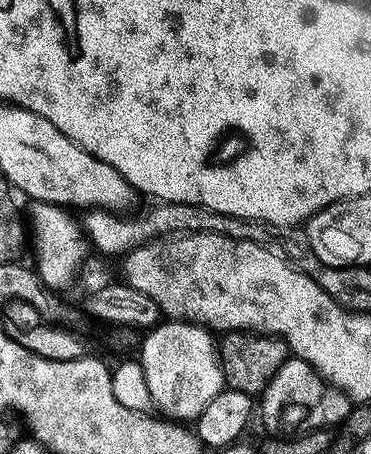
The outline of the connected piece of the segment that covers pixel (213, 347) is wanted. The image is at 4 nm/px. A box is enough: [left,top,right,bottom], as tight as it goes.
[139,320,226,421]

